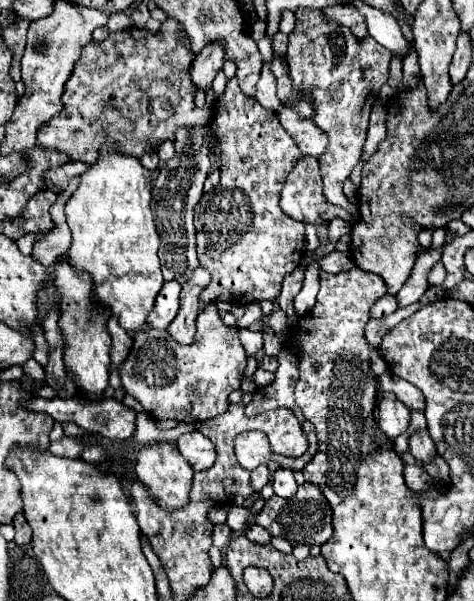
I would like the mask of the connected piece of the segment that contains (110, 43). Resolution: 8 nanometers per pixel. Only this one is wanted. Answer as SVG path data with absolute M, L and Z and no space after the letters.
M168 18L158 34L130 26L122 32L112 32L102 42L90 40L82 48L82 56L76 62L76 68L68 84L64 86L62 114L52 118L48 124L40 126L38 140L48 148L58 148L66 152L72 160L94 164L100 158L102 144L106 142L114 144L116 152L120 154L140 158L148 152L154 152L160 142L172 140L176 128L210 122L212 110L198 108L194 104L194 84L190 82L190 66L194 54L190 48L184 48L184 44L180 44L178 36L182 32L184 32L182 24Z

